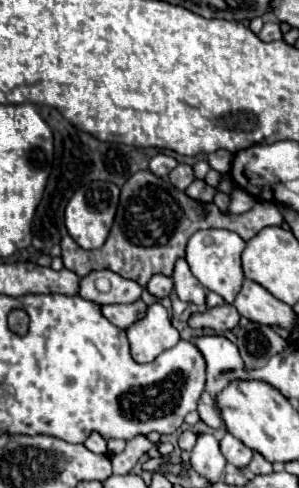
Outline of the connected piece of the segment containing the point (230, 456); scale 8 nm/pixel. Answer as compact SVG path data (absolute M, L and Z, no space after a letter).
M231 434L223 436L223 440L221 440L221 452L227 458L227 462L233 464L239 470L247 468L249 462L251 462L251 456L253 456L253 452L239 438L235 438Z

